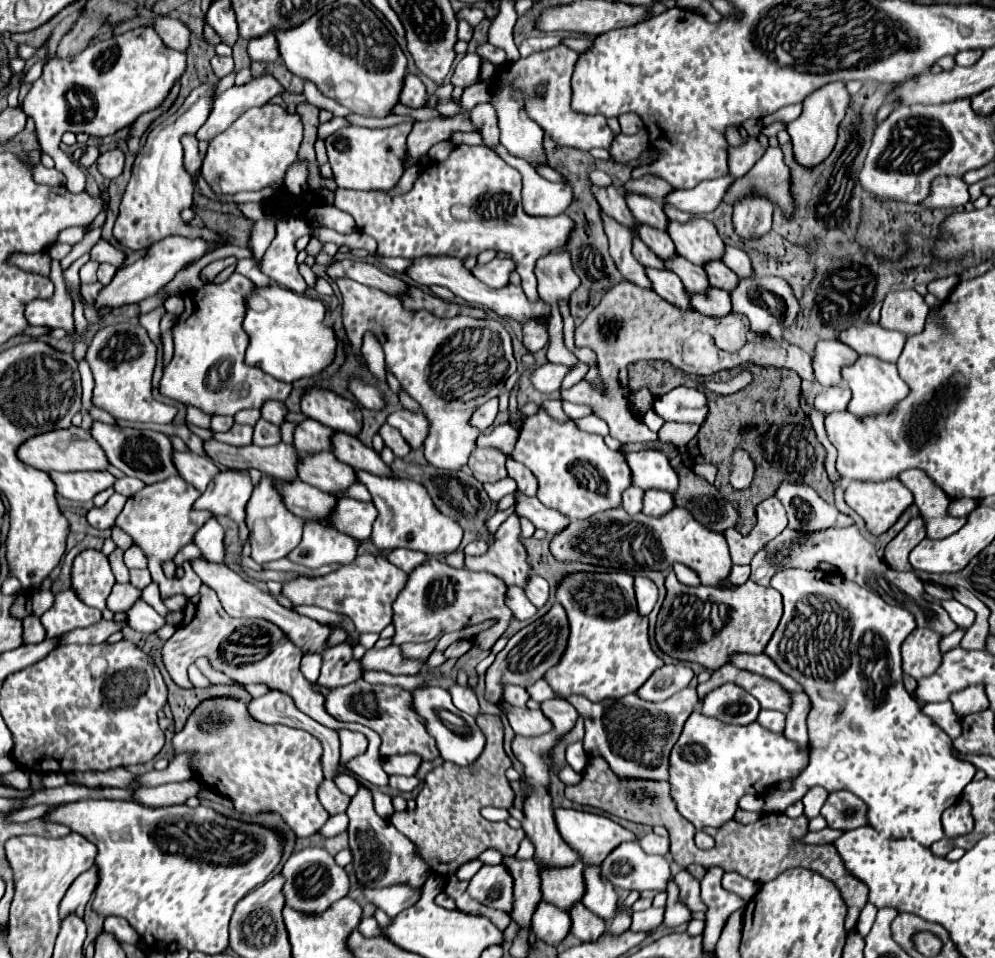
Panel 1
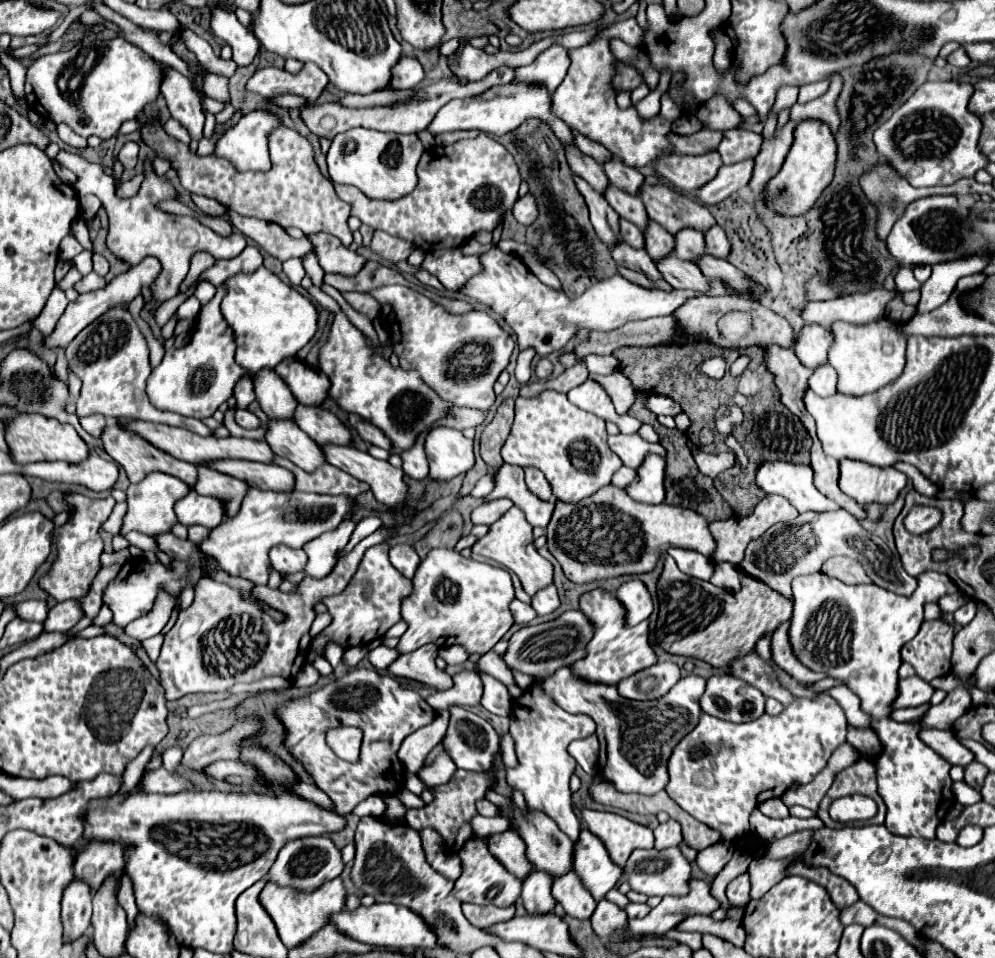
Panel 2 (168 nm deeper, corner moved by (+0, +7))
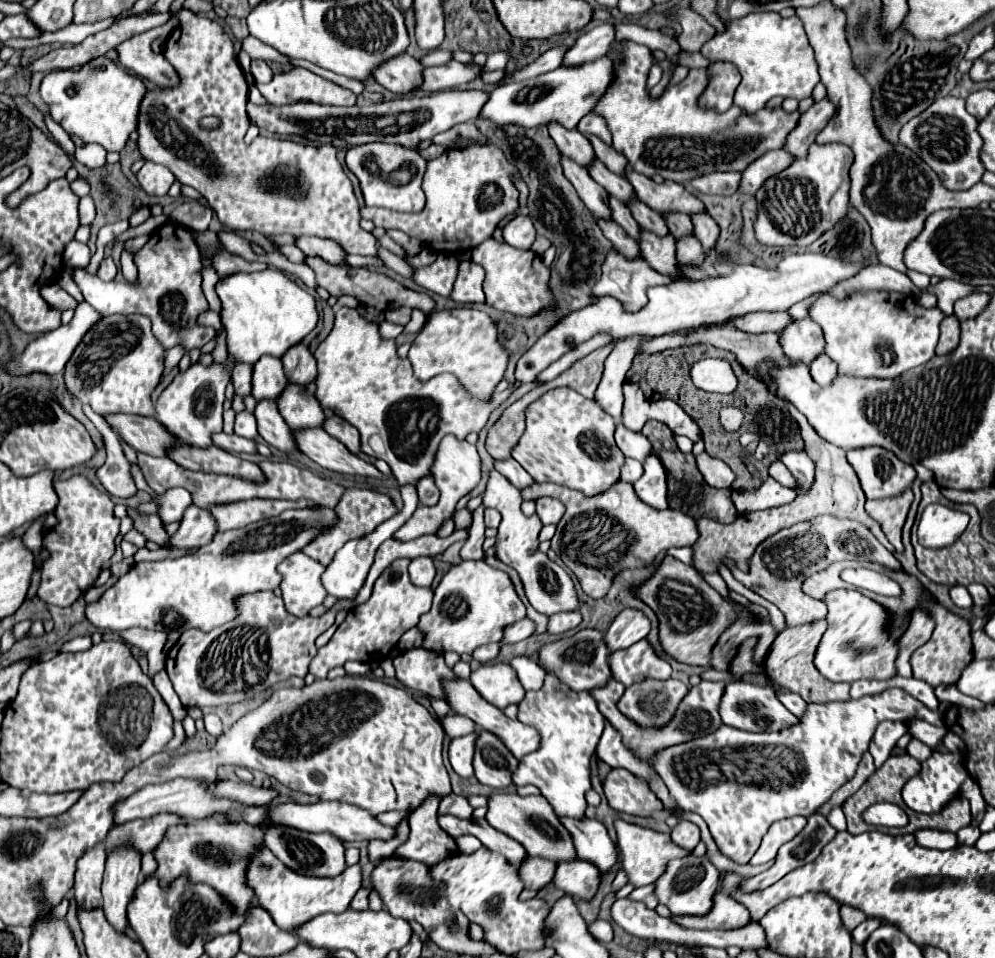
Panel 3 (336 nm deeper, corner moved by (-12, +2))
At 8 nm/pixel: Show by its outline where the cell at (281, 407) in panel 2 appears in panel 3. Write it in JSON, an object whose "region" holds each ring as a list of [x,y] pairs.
{"region":[[[260,357],[252,373],[252,395],[256,399],[276,401],[280,391],[286,387],[288,379],[284,377],[282,363],[276,357]]]}

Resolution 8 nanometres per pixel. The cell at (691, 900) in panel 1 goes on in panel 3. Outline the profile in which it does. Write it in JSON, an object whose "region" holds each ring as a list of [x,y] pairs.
{"region":[[[726,893],[714,895],[714,907],[704,917],[672,917],[678,925],[688,929],[740,929],[752,923],[752,917],[744,905],[728,897]]]}

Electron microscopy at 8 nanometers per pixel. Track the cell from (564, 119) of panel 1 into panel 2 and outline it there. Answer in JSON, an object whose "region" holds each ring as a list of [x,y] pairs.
{"region":[[[600,38],[582,48],[572,48],[568,50],[568,56],[572,64],[564,82],[556,88],[552,96],[552,114],[556,118],[564,120],[570,130],[576,128],[576,132],[580,132],[582,136],[604,144],[614,156],[622,158],[624,164],[634,168],[652,164],[662,154],[662,150],[672,150],[666,138],[670,132],[668,120],[664,120],[662,116],[642,120],[634,108],[620,110],[616,106],[616,94],[608,84],[614,74],[614,56],[610,52],[608,38]]]}

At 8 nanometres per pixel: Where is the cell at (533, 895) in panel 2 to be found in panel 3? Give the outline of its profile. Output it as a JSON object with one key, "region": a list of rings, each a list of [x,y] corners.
{"region":[[[526,857],[518,865],[518,873],[526,889],[536,889],[536,891],[540,891],[552,881],[554,871],[556,871],[556,863],[542,859],[542,857]]]}

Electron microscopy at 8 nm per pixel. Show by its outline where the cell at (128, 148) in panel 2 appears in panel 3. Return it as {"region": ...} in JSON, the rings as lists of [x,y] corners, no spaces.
{"region":[[[146,161],[144,167],[136,173],[136,179],[138,179],[140,187],[146,193],[156,195],[156,197],[166,195],[168,189],[170,189],[170,185],[176,181],[170,169],[166,169],[164,165],[154,165],[150,161]]]}

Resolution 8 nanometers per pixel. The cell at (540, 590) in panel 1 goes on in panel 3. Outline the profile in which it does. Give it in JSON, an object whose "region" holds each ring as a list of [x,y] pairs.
{"region":[[[578,611],[552,615],[550,621],[548,621],[548,633],[550,633],[550,635],[560,635],[560,633],[564,633],[564,631],[570,631],[570,629],[578,627],[580,621],[582,621],[582,617],[580,617]]]}

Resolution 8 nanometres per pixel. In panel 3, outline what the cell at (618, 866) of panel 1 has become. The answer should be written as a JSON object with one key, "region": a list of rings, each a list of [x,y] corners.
{"region":[[[688,855],[684,859],[674,859],[668,863],[666,873],[656,881],[656,895],[662,905],[666,905],[672,915],[706,915],[714,901],[714,893],[718,889],[718,879],[720,871],[706,859],[706,857],[696,857]]]}

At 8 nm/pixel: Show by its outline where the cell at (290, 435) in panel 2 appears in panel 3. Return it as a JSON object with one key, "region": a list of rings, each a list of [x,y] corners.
{"region":[[[268,399],[258,401],[256,409],[254,409],[254,417],[258,421],[258,433],[262,435],[262,439],[266,443],[270,443],[272,447],[276,447],[284,453],[290,453],[290,451],[298,449],[294,439],[292,439],[290,427],[286,425],[286,421],[278,413],[276,403],[272,403]]]}

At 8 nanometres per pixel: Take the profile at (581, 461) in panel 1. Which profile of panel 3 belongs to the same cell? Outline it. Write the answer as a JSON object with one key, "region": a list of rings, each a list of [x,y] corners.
{"region":[[[558,387],[546,391],[526,409],[526,431],[512,449],[512,457],[532,475],[536,483],[556,483],[578,489],[592,497],[610,489],[620,479],[624,453],[614,441],[616,421],[580,393]]]}

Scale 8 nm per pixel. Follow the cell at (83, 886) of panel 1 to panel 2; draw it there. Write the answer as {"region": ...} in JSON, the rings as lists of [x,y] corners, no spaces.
{"region":[[[92,842],[76,860],[74,878],[88,884],[92,892],[110,876],[124,868],[124,850],[114,842]]]}

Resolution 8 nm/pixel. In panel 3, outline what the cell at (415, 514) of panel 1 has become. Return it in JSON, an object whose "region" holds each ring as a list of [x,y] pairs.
{"region":[[[294,429],[294,441],[298,449],[322,465],[324,469],[338,471],[338,473],[348,473],[348,475],[366,475],[366,477],[378,477],[384,479],[384,475],[372,465],[366,463],[364,459],[356,457],[350,453],[340,441],[330,437],[324,429]]]}

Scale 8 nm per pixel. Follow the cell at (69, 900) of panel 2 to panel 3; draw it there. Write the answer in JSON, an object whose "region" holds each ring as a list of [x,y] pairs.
{"region":[[[104,843],[94,845],[80,857],[76,863],[76,883],[74,883],[74,899],[84,909],[98,909],[102,905],[102,893],[100,893],[100,881],[104,873],[104,861],[106,861],[106,849]]]}

